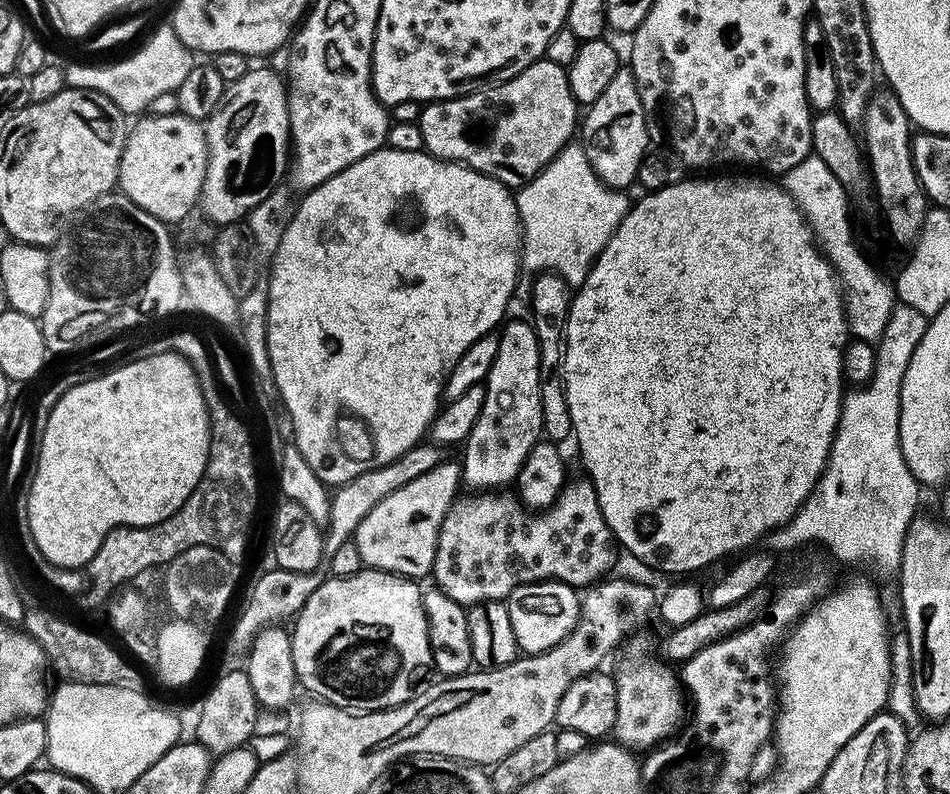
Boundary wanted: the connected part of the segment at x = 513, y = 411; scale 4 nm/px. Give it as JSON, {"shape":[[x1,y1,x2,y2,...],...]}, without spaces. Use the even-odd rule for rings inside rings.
{"shape":[[527,319,510,320,499,329,498,354,494,354,494,366,490,366,488,379,483,383,482,414,478,414,478,422,474,422,474,430,470,430,462,448,462,480,472,490,500,490,505,487,503,484,511,485,530,450,542,440,538,338]]}

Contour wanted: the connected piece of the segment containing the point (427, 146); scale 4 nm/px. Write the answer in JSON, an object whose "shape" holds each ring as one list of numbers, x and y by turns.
{"shape":[[547,58,536,60,522,74,501,84,480,88,453,100,434,100,423,105,418,117,422,130,424,151,439,160,450,160,453,164,464,164,476,172,486,174,506,187,519,190,529,184,549,162,568,144,573,143,578,132,578,121,582,112,570,90,568,69]]}

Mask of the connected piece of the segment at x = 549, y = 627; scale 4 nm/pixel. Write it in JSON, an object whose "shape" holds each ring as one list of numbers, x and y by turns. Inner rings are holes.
{"shape":[[543,580,515,588,506,603,510,626,514,626,514,638,518,642,520,652,535,654,558,646,558,642,565,640,578,622,580,601,577,589,557,580]]}

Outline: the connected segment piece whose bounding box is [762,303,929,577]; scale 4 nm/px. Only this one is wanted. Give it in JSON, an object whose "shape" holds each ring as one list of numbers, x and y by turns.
{"shape":[[897,303,893,307,890,314,890,322,886,322,886,330,882,334,880,341,875,345,876,368,873,370,871,380,863,386,856,386,851,390,845,391,844,399,840,402,840,421,836,427,834,442,828,455,828,464,824,467,824,473,822,473,820,480,817,481,800,509,784,524,780,525,775,532,769,532,764,537,762,544,769,553,792,552,795,548,800,548,803,544,810,543,811,540,817,540,818,543,825,544,844,564,861,564,862,567,869,568,870,571,877,572,880,576,895,577,899,573,900,563,902,562,902,542,906,538,906,530,910,526,910,522,918,514,916,503,919,502,920,491,922,491,920,481,914,478,914,474,910,474,910,466,906,466,906,458,902,458,902,446,900,445,900,391,902,390,902,378,906,378,906,366,910,366,910,358,914,358,914,350,918,350,918,342,922,342,922,334,926,334,928,322,929,317,922,315,918,310,914,310,914,306]]}

